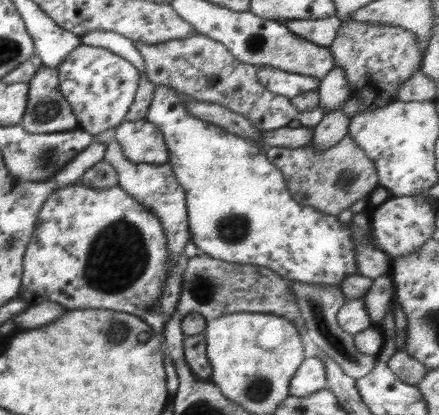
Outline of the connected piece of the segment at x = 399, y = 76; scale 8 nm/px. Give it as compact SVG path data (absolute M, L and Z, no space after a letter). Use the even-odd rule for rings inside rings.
M350 20L342 22L336 31L336 39L330 45L334 67L343 67L348 87L352 89L349 99L359 99L361 106L356 115L390 105L397 100L396 90L421 65L418 41L411 31L403 27L370 25Z

